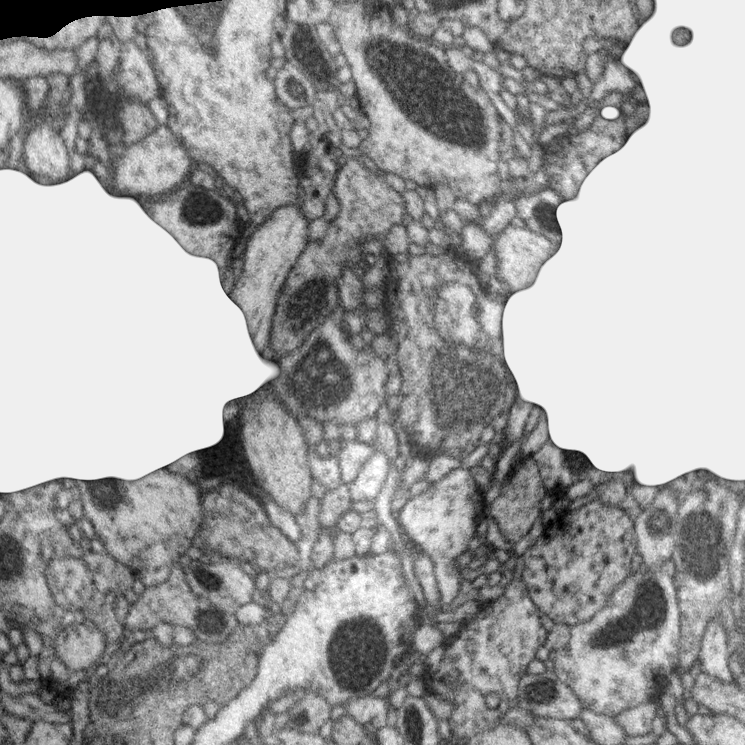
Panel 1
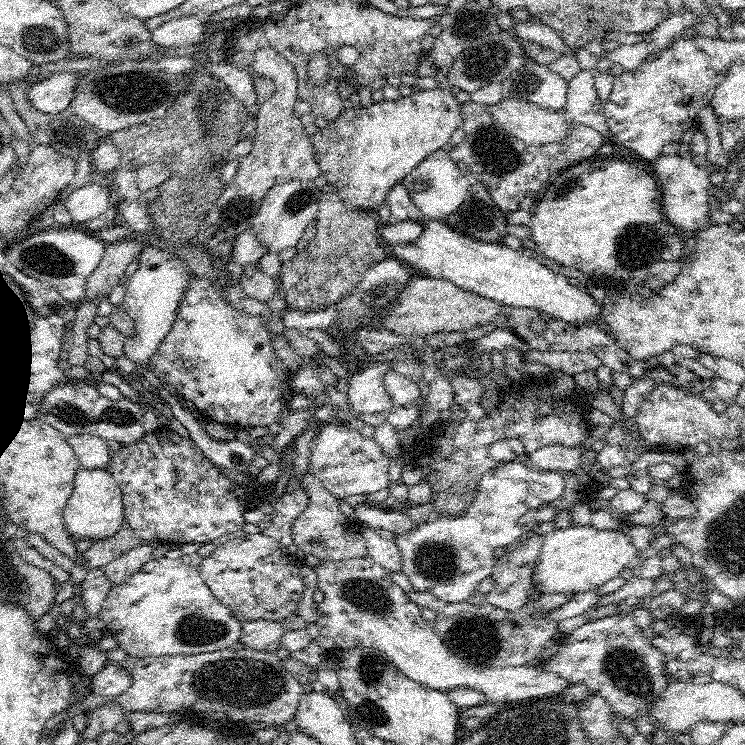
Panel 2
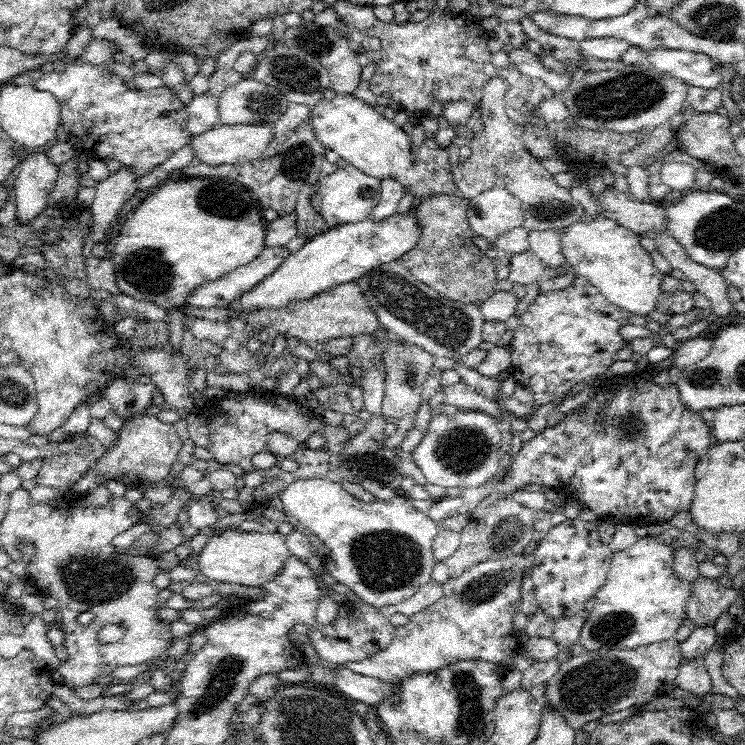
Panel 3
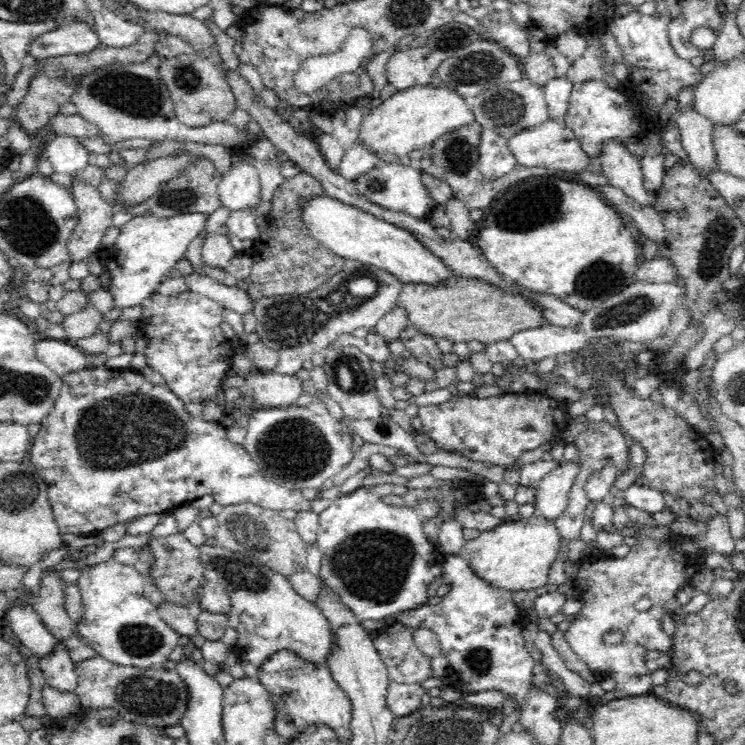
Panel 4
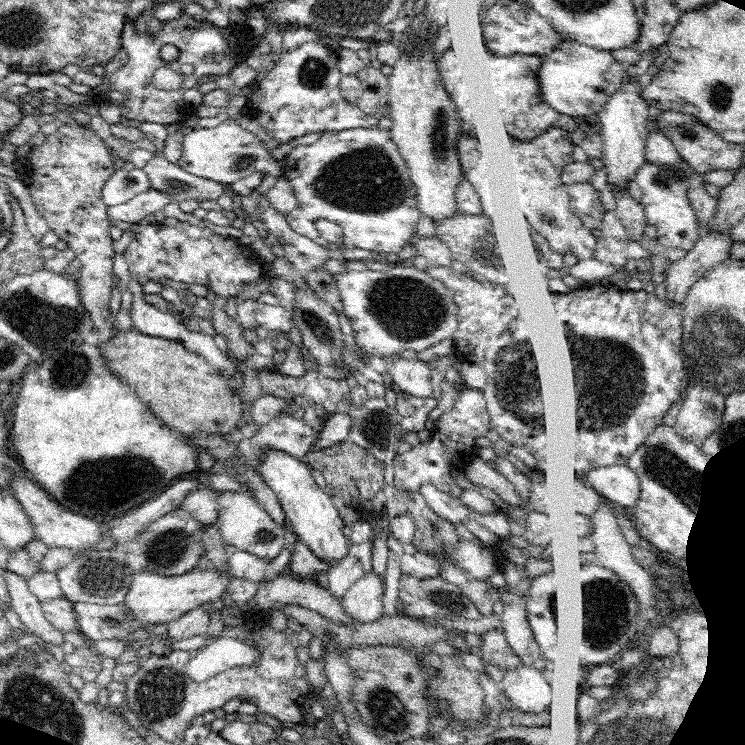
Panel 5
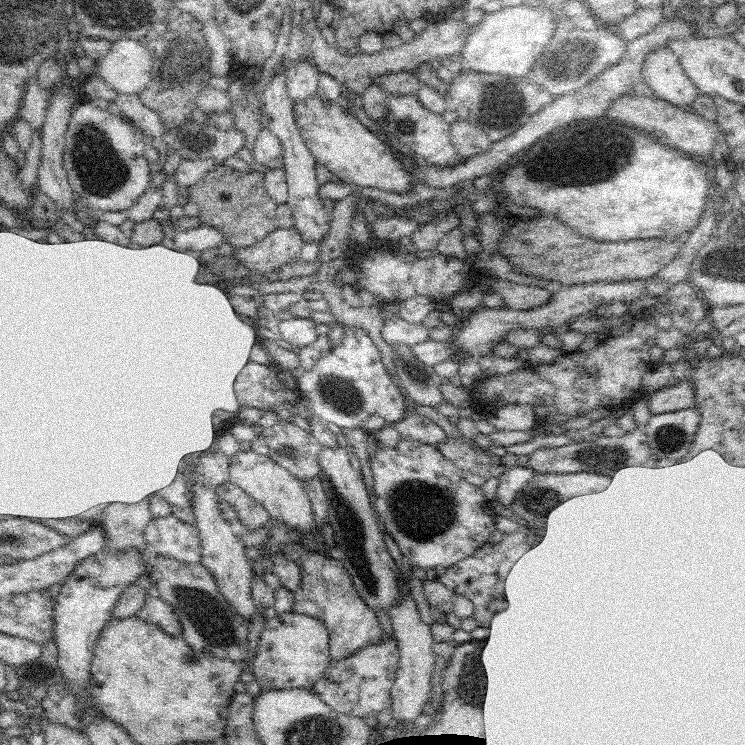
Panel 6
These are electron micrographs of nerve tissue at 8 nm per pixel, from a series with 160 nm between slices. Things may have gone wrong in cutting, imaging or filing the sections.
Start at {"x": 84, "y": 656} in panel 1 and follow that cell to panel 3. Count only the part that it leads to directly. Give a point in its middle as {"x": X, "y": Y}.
{"x": 498, "y": 160}

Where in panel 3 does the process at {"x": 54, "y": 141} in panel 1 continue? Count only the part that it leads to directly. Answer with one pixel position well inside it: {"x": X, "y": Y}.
{"x": 29, "y": 117}

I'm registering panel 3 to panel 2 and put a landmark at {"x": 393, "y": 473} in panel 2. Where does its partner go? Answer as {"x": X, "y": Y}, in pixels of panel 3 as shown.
{"x": 427, "y": 473}

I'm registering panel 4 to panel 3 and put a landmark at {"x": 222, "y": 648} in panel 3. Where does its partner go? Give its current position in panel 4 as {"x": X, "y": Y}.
{"x": 520, "y": 670}

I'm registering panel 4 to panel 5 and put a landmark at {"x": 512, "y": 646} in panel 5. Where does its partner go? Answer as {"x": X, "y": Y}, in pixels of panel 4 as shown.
{"x": 94, "y": 178}

